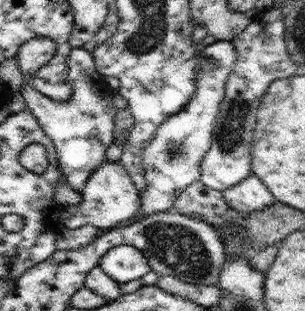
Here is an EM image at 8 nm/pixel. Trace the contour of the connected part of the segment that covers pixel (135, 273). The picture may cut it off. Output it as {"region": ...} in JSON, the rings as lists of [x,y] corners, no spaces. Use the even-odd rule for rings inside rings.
{"region":[[[131,245],[109,249],[98,267],[119,284],[141,279],[151,271],[145,254]]]}

